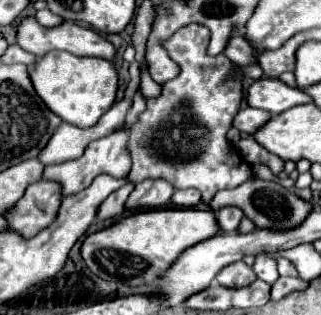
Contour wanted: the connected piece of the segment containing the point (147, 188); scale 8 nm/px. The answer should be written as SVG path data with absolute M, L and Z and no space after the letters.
M147 179L135 185L125 207L127 209L159 209L171 201L173 185L163 179Z

